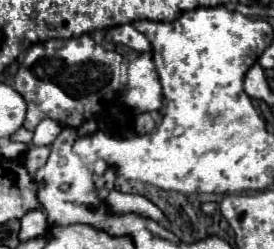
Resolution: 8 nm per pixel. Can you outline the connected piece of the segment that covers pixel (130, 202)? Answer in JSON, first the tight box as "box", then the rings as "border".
{"box":[106,191,164,221],"border":[[[110,191],[108,197],[106,197],[106,203],[114,213],[138,213],[138,215],[154,219],[154,221],[162,221],[164,219],[160,209],[156,209],[156,205],[152,205],[152,201],[148,201],[142,195]]]}

